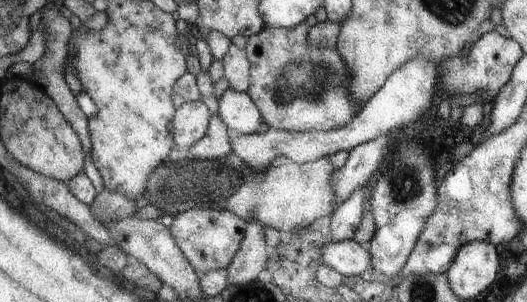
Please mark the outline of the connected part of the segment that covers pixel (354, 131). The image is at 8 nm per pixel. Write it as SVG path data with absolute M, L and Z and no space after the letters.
M415 56L409 62L405 62L387 78L385 84L367 100L367 104L353 117L351 122L347 122L343 128L328 131L286 131L270 128L263 134L243 134L230 131L232 153L251 166L253 170L267 170L271 160L277 156L285 155L287 158L305 164L313 162L323 156L329 156L341 150L350 151L360 144L379 138L386 132L393 132L399 126L405 126L417 118L421 118L427 108L430 107L435 92L439 66L425 58L425 56Z

